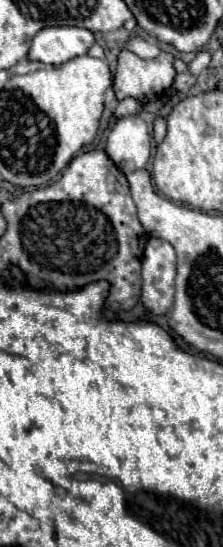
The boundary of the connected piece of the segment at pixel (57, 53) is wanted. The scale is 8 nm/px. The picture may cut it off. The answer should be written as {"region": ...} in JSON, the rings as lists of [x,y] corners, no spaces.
{"region":[[[53,26],[43,28],[31,42],[29,60],[43,64],[63,64],[77,56],[87,54],[95,44],[95,34],[87,28],[77,26]]]}

